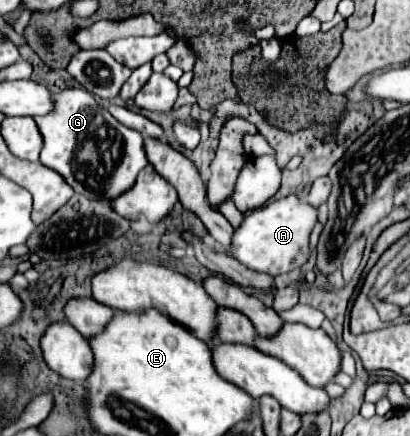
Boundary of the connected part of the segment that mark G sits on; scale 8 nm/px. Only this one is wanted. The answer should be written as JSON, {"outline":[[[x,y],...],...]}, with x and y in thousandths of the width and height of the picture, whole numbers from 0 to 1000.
{"outline":[[[159,204],[134,218],[134,250],[110,268],[85,268],[105,310],[100,374],[139,392],[183,443],[246,466],[271,466],[315,429],[354,378],[354,333],[344,305],[295,287],[280,268],[237,241],[207,204]]]}

